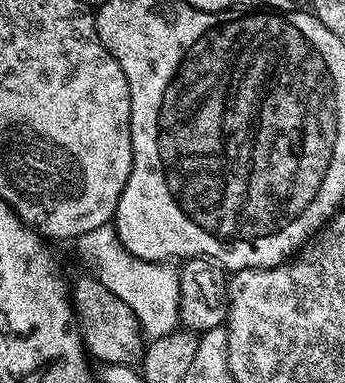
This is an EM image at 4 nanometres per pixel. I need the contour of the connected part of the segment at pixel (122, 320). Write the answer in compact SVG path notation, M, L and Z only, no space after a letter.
M96 277L81 278L71 288L72 305L77 315L86 351L100 363L130 364L140 361L145 350L145 337L139 319L117 294Z

